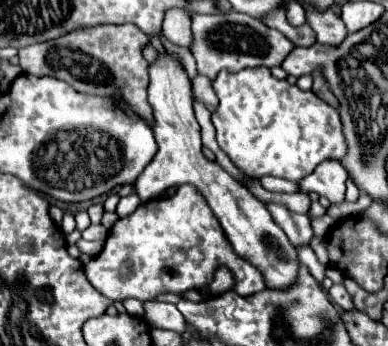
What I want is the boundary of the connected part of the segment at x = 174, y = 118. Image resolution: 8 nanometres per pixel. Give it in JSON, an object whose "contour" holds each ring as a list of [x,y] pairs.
{"contour":[[[168,50],[158,52],[158,58],[148,68],[150,86],[148,86],[148,104],[154,114],[154,138],[158,152],[152,162],[136,180],[136,192],[140,200],[152,200],[162,196],[168,188],[176,184],[196,184],[200,194],[206,198],[208,206],[220,220],[234,252],[256,266],[270,290],[288,290],[298,280],[298,254],[284,230],[272,220],[264,202],[260,202],[246,186],[236,182],[218,162],[208,160],[202,154],[200,124],[194,116],[190,78],[182,62]]]}

